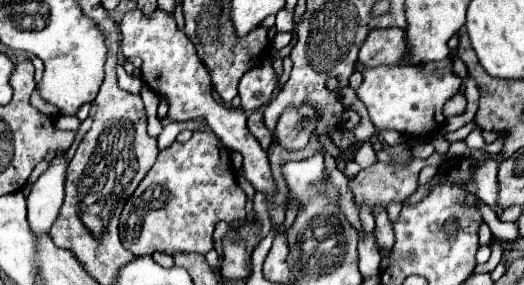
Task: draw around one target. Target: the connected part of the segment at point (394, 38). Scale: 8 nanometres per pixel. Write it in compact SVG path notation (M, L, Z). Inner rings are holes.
M371 29L359 51L359 59L365 67L397 65L405 59L405 53L407 45L403 29Z

